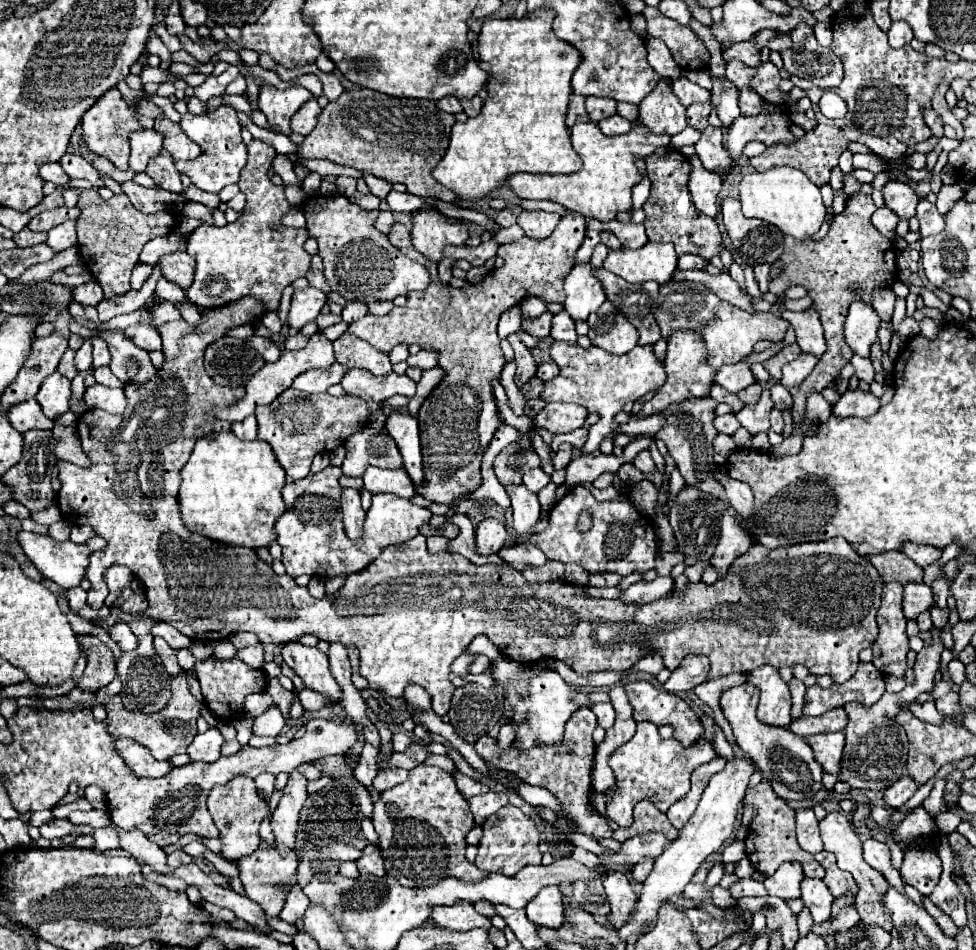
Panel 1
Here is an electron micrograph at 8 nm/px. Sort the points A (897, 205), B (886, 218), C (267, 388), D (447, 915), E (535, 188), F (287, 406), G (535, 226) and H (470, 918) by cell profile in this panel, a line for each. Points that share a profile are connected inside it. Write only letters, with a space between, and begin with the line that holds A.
A
B
C
D H
E
F
G

